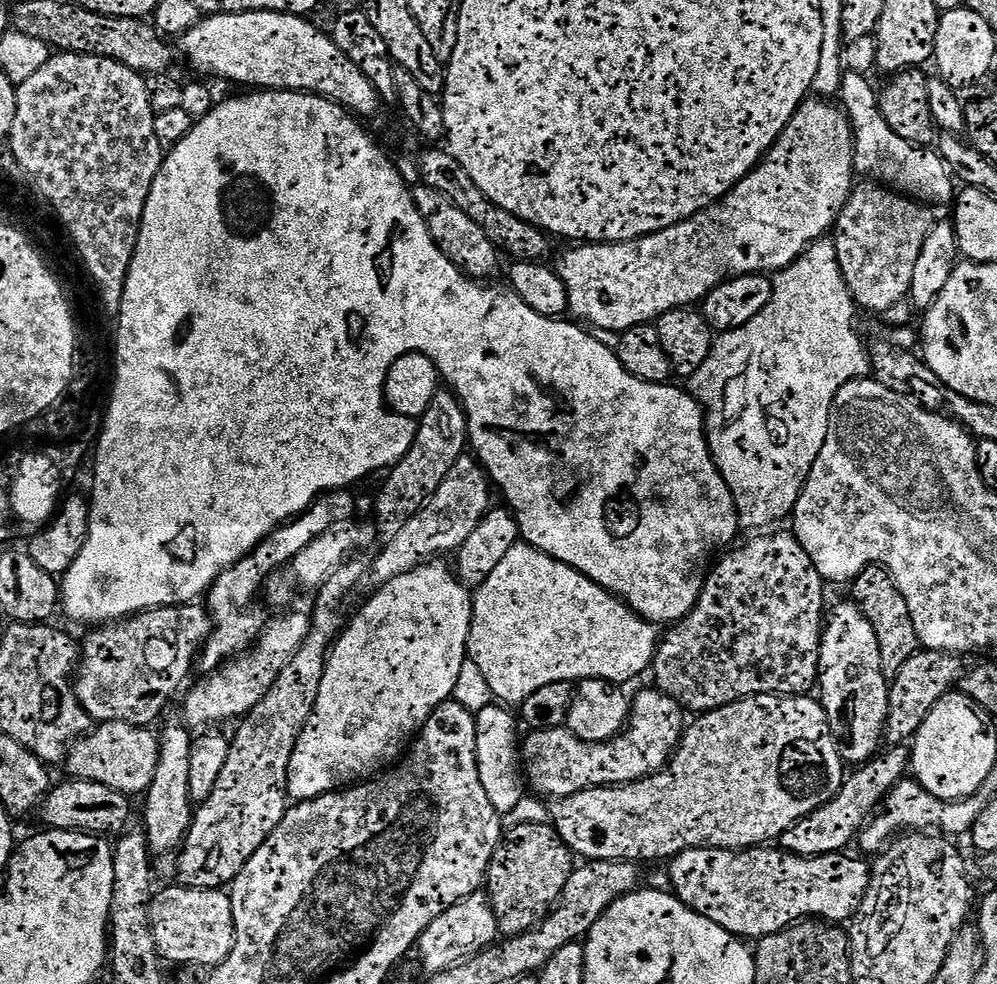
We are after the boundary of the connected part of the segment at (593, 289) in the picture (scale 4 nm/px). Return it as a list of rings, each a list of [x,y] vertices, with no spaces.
[[[824,98],[805,99],[760,163],[722,199],[689,220],[620,244],[584,242],[569,247],[572,249],[561,258],[558,271],[568,291],[571,315],[604,332],[623,334],[639,324],[651,324],[675,308],[699,305],[726,277],[775,274],[790,266],[809,244],[816,243],[827,233],[824,232],[827,228],[828,231],[835,229],[836,219],[852,197],[856,170],[852,123],[848,121],[848,113],[833,104]]]

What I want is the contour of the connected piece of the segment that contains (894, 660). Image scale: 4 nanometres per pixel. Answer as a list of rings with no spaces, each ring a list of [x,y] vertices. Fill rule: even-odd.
[[[879,566],[862,570],[862,574],[858,574],[855,580],[851,581],[850,588],[851,599],[860,605],[870,626],[874,626],[885,673],[895,674],[921,647],[918,634],[914,630],[914,622],[910,618],[910,610],[906,606],[906,598],[902,598],[898,586],[892,581],[892,575]]]

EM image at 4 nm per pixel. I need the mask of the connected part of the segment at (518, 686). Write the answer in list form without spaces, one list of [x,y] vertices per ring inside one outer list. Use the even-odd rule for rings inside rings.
[[[518,542],[494,566],[494,574],[486,578],[484,584],[475,589],[472,602],[472,625],[468,635],[468,659],[473,660],[476,666],[482,670],[482,675],[486,678],[488,686],[492,691],[493,697],[504,706],[520,706],[524,700],[530,698],[535,691],[541,690],[544,686],[550,686],[551,683],[562,683],[564,681],[579,682],[582,680],[611,680],[613,682],[624,682],[620,680],[632,680],[635,676],[640,676],[649,671],[652,667],[652,660],[656,656],[656,646],[658,643],[658,632],[647,620],[637,616],[619,596],[613,592],[607,592],[598,582],[586,578],[578,570],[550,558],[545,552],[539,552],[536,548],[531,548],[529,544]]]

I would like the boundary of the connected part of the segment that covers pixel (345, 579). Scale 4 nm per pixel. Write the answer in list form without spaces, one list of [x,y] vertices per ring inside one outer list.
[[[358,556],[345,561],[343,566],[334,572],[334,576],[317,591],[312,620],[310,616],[310,625],[305,633],[304,641],[275,680],[275,691],[288,697],[276,701],[277,693],[270,691],[264,695],[262,702],[258,702],[258,706],[254,706],[252,712],[239,721],[240,729],[237,730],[236,737],[234,735],[231,737],[226,767],[222,769],[222,778],[218,778],[218,786],[214,786],[214,794],[210,794],[210,798],[206,798],[206,802],[199,805],[198,811],[193,815],[192,829],[188,832],[188,839],[182,851],[175,857],[177,858],[176,876],[180,879],[177,881],[183,887],[223,889],[231,885],[233,878],[242,870],[242,866],[246,866],[246,862],[250,862],[258,846],[262,846],[268,841],[270,834],[274,834],[274,830],[288,812],[290,754],[294,754],[294,746],[306,726],[312,704],[317,698],[327,654],[346,626],[346,620],[343,620],[336,610],[345,604],[351,590],[358,587],[365,576],[367,578],[369,575],[369,561],[366,562],[360,558],[362,557]]]

